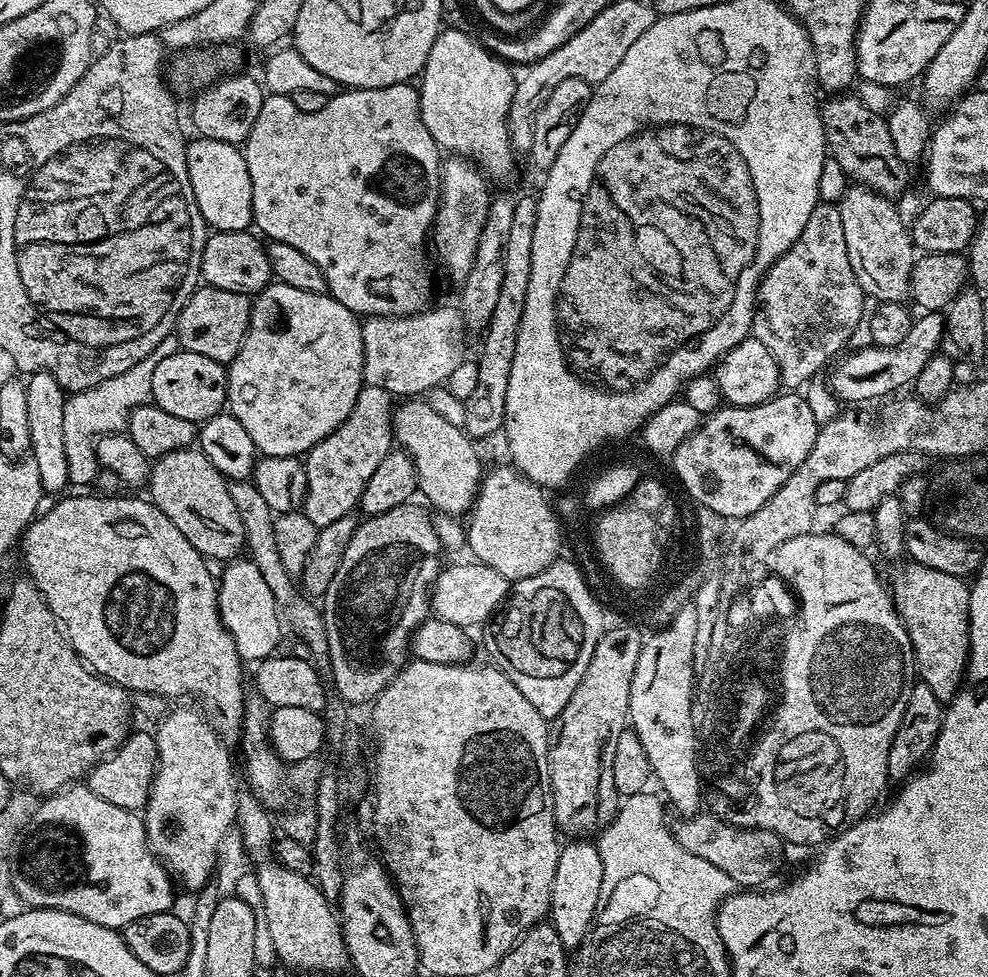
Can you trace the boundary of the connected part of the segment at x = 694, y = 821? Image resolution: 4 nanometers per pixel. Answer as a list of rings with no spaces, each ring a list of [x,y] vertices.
[[[701,810],[694,816],[680,818],[677,821],[677,824],[674,824],[676,841],[690,854],[694,854],[698,858],[706,858],[706,862],[711,862],[712,865],[718,866],[718,870],[723,870],[726,874],[730,874],[730,878],[734,878],[734,882],[741,889],[756,890],[761,886],[767,885],[764,883],[784,864],[785,841],[781,840],[778,834],[774,834],[770,830],[765,828],[737,828],[737,825],[708,810]]]

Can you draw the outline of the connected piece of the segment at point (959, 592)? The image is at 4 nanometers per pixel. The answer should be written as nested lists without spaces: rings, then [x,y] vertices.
[[[911,562],[905,565],[890,580],[892,601],[896,604],[900,621],[908,631],[919,679],[930,686],[930,690],[934,690],[934,698],[947,702],[956,697],[956,691],[964,683],[964,673],[968,671],[970,584],[963,576],[930,570],[930,566]]]

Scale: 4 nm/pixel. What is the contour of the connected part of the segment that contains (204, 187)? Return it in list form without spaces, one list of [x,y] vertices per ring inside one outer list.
[[[205,136],[199,138],[192,138],[187,141],[188,149],[186,150],[186,170],[190,174],[190,186],[194,190],[194,202],[198,202],[198,210],[202,214],[205,224],[209,229],[218,232],[246,232],[253,227],[254,221],[252,219],[252,203],[254,202],[254,190],[250,186],[250,170],[246,170],[246,158],[243,151],[235,144],[227,144],[226,142],[218,142],[214,138],[206,138]]]

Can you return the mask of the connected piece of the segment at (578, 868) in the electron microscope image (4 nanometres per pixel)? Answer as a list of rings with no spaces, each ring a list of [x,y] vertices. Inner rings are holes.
[[[576,838],[565,843],[560,849],[558,870],[554,870],[550,922],[565,950],[576,950],[583,944],[592,929],[597,911],[602,904],[602,893],[605,891],[605,857],[601,849],[599,852],[594,845],[588,843],[592,842],[584,838]],[[600,891],[602,891],[601,896]]]

